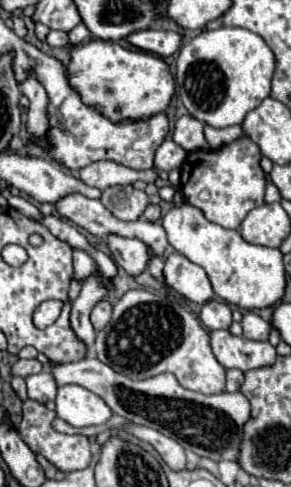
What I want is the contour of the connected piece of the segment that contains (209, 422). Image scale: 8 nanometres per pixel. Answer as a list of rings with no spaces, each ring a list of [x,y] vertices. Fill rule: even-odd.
[[[44,354],[38,360],[50,368],[58,386],[78,384],[86,390],[98,394],[112,412],[124,416],[130,422],[154,428],[164,436],[176,440],[182,448],[210,458],[210,460],[238,460],[240,456],[240,436],[244,434],[244,424],[250,418],[250,402],[242,392],[222,392],[222,394],[200,394],[186,390],[178,384],[176,376],[164,372],[146,380],[130,380],[96,358],[84,358],[68,364],[50,364]]]

